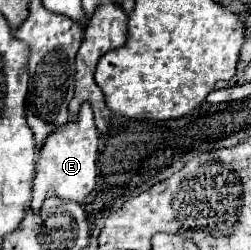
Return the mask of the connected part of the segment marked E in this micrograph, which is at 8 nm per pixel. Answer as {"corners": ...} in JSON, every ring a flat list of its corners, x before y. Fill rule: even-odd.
{"corners":[[83,104,79,110,77,120,69,120,67,126,59,128,41,148,41,156,37,160,37,174,33,182,33,200,31,200,31,212,39,214,43,200,53,192,59,200,71,200,71,202,83,202,97,184,97,128,93,122,91,106]]}

